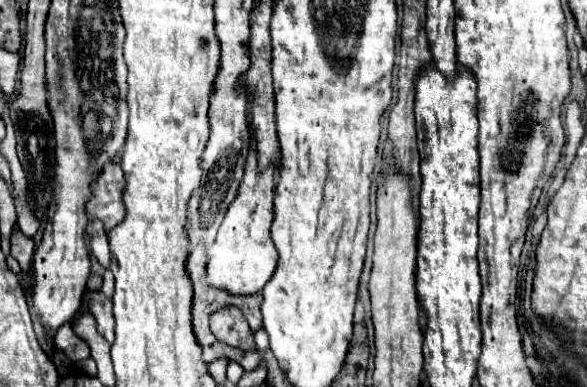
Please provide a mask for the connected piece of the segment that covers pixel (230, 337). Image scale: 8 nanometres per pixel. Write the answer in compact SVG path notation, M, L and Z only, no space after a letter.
M229 306L221 308L211 316L211 332L215 334L217 340L241 348L241 350L255 350L255 340L253 332L239 312L239 308Z

